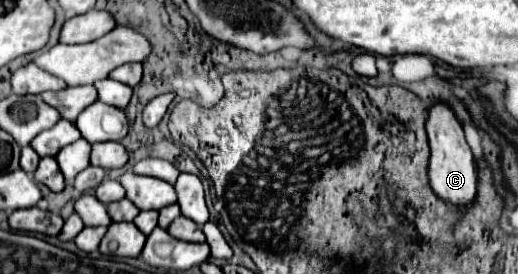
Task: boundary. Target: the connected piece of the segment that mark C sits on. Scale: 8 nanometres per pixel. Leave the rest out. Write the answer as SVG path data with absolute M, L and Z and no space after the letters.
M438 103L430 107L426 121L428 141L430 141L430 163L428 163L428 185L446 203L466 209L476 197L476 165L472 151L464 139L460 121L454 117L448 105Z

